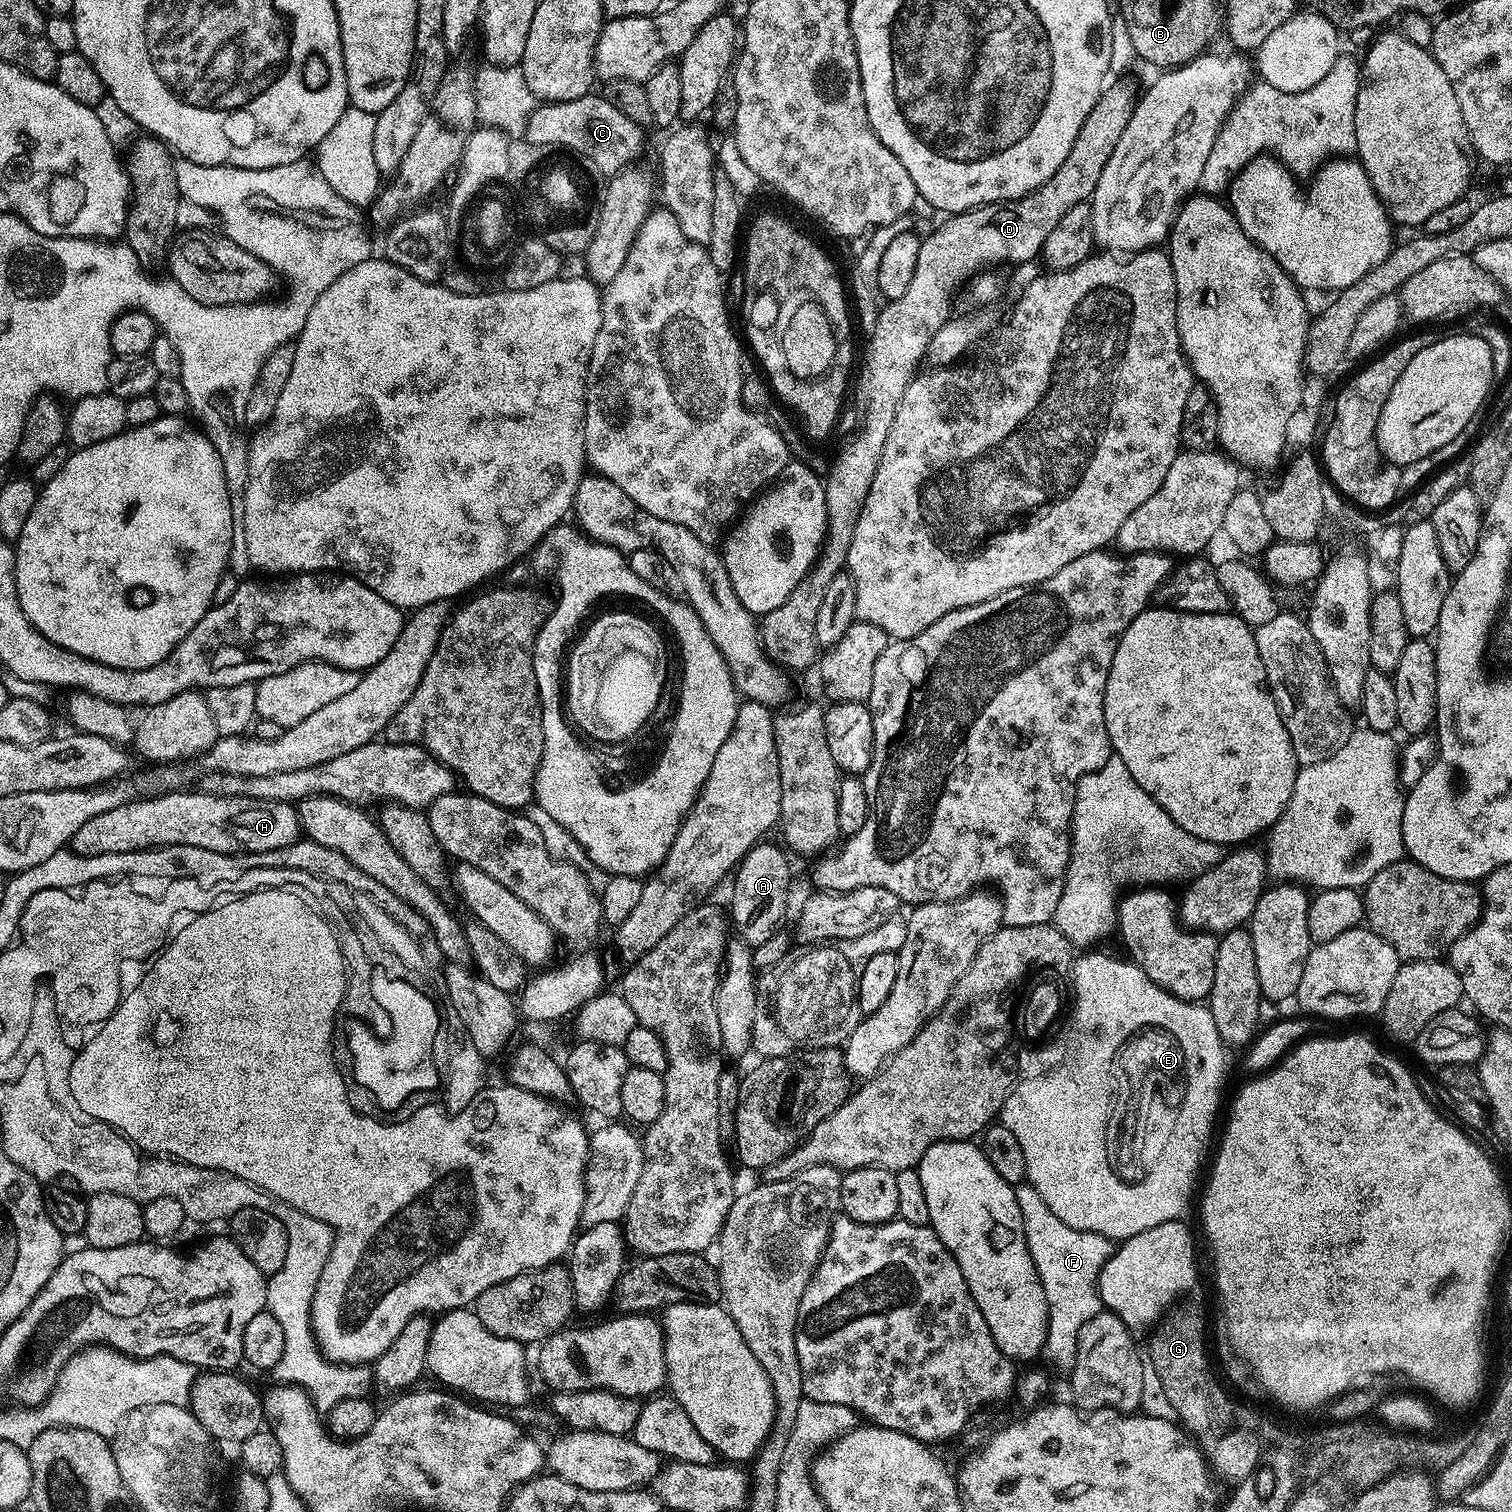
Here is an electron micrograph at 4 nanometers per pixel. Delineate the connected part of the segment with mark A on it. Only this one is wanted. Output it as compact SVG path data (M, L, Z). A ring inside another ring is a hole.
M768 843L755 844L736 865L734 875L731 877L733 880L730 920L731 923L732 920L736 923L735 933L739 939L749 946L766 942L766 938L770 938L770 934L777 932L783 925L780 923L788 912L788 891L792 888L792 868L788 865L789 853L779 843L778 845Z

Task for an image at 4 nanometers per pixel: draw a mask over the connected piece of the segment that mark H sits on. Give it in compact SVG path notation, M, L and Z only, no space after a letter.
M184 791L165 792L162 796L151 798L137 798L128 804L118 806L115 810L106 810L106 814L98 814L95 818L90 818L90 822L78 826L78 834L74 834L70 845L71 851L79 856L101 856L123 852L146 852L177 844L178 846L198 846L202 850L214 850L218 854L227 856L243 856L282 850L301 839L300 813L291 803L253 796L231 794L215 796L212 792Z

